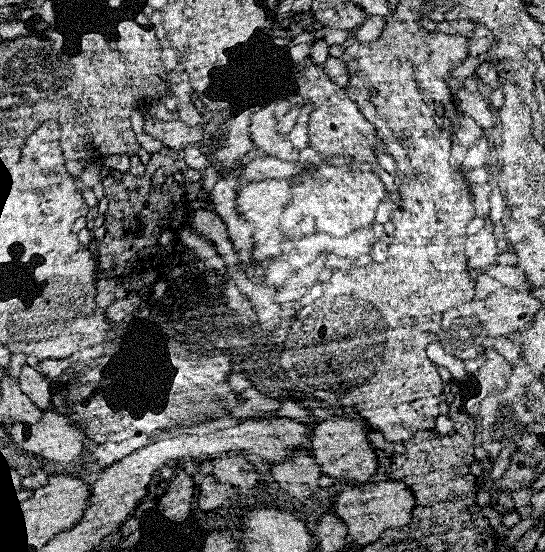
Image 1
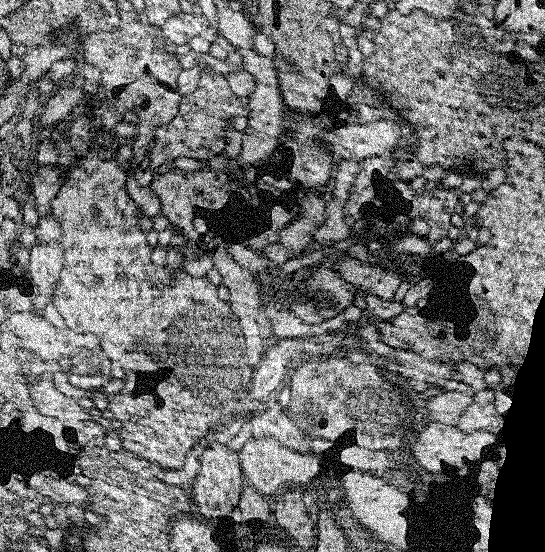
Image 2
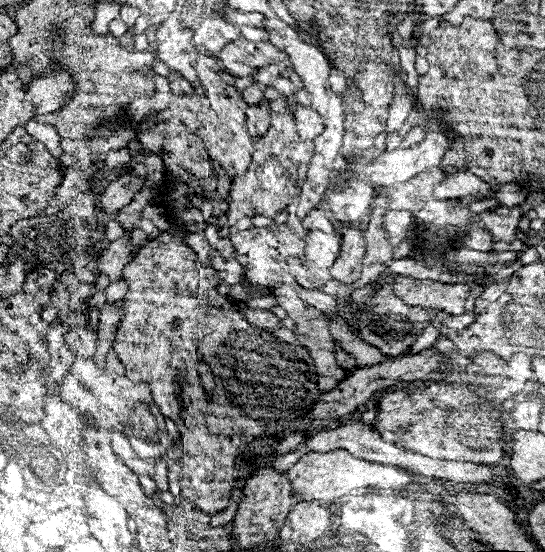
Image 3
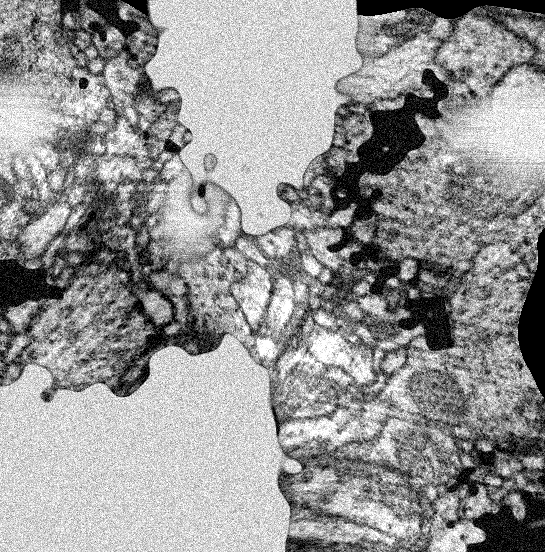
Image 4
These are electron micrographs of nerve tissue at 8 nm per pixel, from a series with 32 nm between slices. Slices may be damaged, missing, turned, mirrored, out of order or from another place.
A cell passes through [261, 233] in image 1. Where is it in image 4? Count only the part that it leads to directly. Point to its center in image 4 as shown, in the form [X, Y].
[252, 301]

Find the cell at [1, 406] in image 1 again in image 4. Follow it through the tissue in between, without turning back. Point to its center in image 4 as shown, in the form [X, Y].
[479, 506]

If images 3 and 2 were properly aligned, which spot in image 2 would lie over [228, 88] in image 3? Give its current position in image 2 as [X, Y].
[167, 56]

